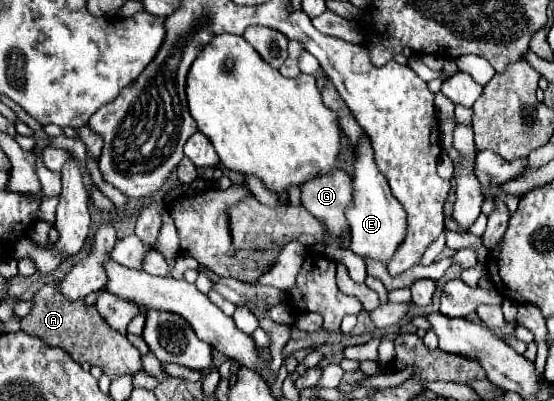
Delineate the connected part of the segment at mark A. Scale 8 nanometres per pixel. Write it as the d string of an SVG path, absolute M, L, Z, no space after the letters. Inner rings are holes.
M53 280L39 288L39 292L31 300L31 312L21 320L21 330L39 336L49 346L59 346L67 350L75 362L89 362L91 366L99 366L107 376L135 374L137 370L141 370L141 354L127 340L127 336L121 336L121 332L109 328L109 324L105 324L95 306L87 306L85 300L65 300L65 296L57 292L57 284L61 282Z

